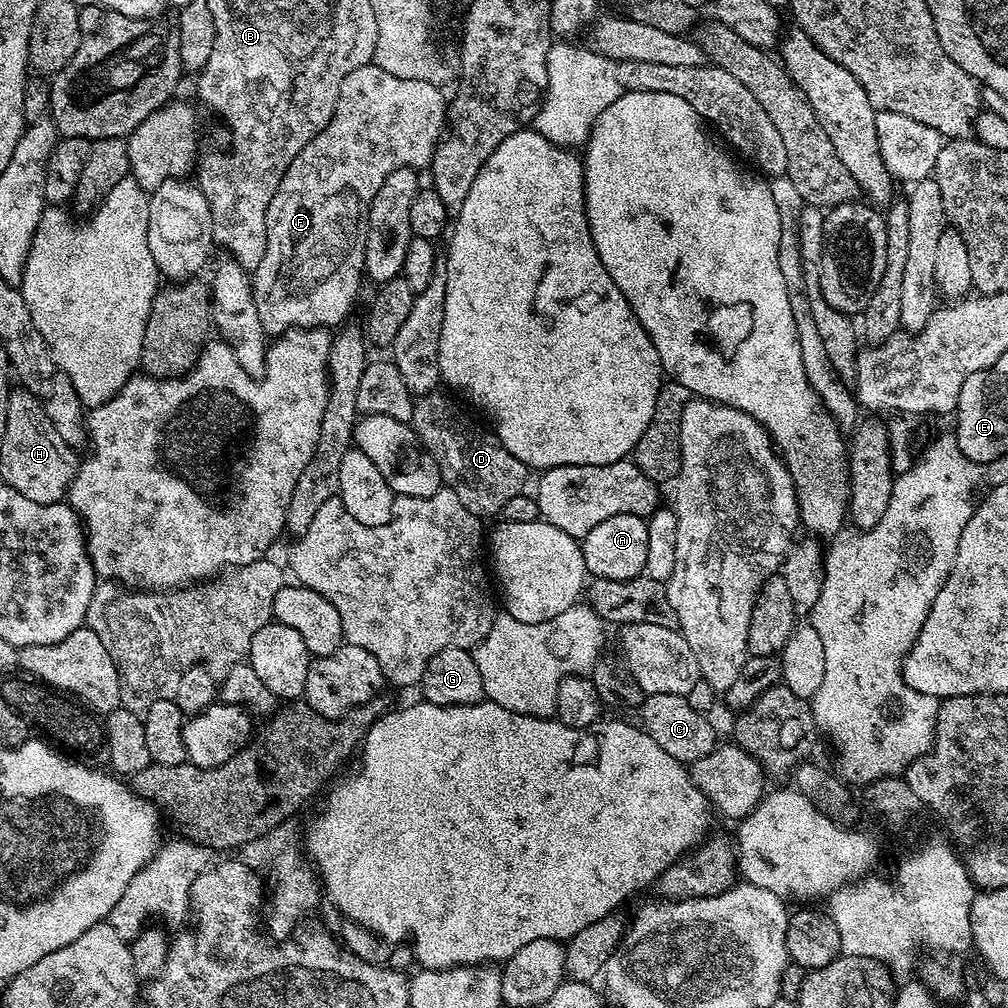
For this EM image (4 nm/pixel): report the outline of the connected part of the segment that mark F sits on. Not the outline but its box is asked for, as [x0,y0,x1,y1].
[251,62,446,334]

